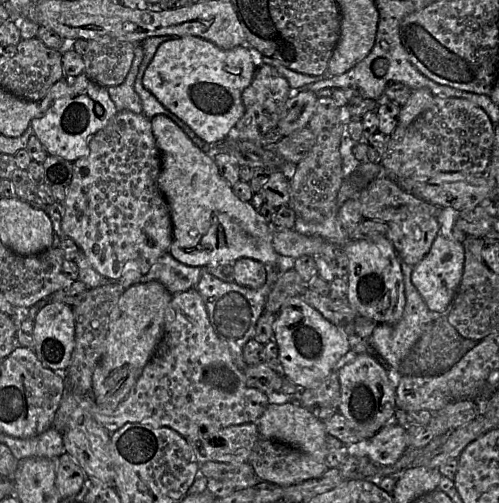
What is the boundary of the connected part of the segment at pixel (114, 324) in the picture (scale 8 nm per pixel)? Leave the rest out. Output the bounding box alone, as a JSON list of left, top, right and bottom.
[89,280,171,409]

